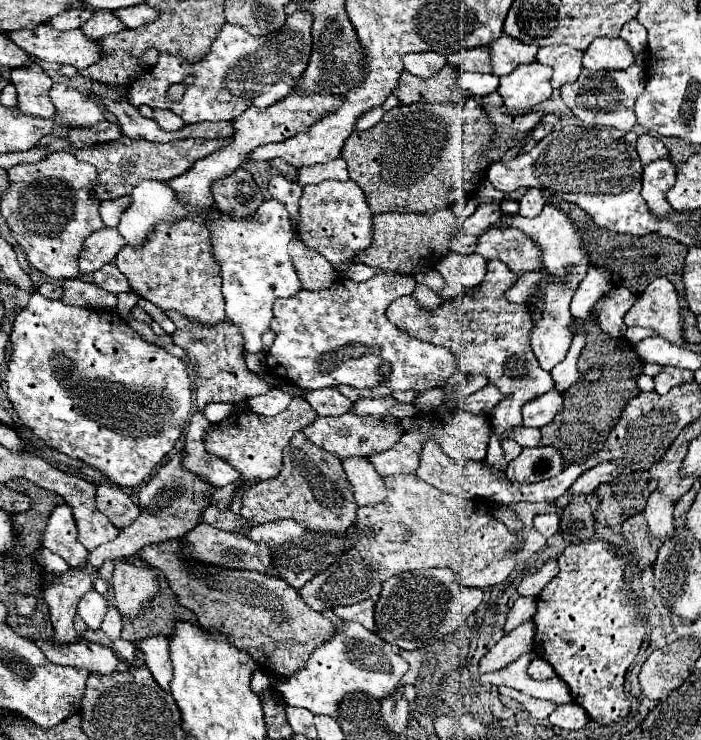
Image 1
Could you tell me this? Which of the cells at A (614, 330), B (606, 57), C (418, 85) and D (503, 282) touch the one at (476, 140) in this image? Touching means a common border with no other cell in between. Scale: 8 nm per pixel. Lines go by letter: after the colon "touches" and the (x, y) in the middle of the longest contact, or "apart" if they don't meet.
A: apart
B: apart
C: touches (435, 102)
D: apart

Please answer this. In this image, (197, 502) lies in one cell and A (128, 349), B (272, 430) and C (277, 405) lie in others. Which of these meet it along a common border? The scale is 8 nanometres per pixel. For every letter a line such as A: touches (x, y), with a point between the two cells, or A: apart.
A: touches (151, 475)
B: touches (211, 496)
C: apart

